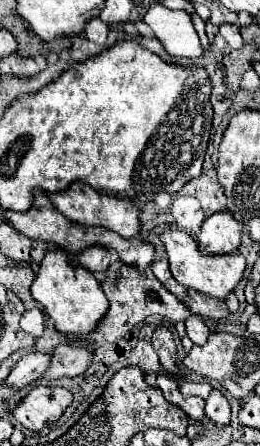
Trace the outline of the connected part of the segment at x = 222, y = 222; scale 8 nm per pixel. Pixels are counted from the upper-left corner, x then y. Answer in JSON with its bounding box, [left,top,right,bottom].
[197,211,243,253]

